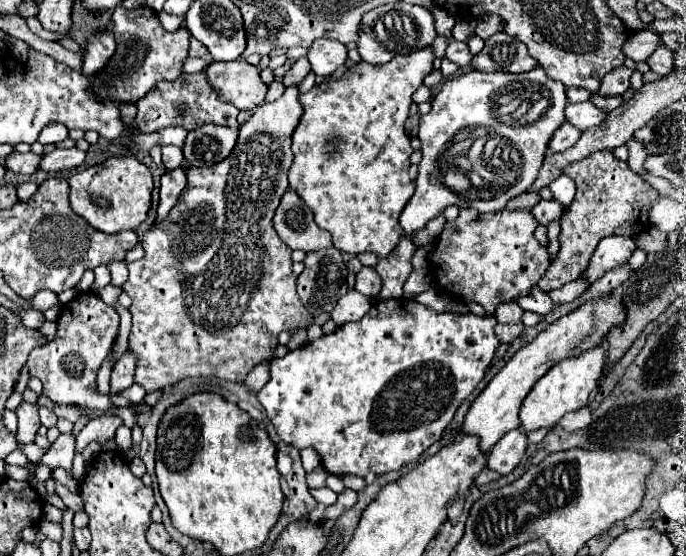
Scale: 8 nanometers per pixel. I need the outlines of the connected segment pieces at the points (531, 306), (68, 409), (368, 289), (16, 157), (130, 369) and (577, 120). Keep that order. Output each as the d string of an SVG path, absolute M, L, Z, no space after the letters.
M537 287L531 289L529 295L517 299L517 303L525 309L525 311L533 311L533 313L539 313L539 315L547 315L551 309L553 309L553 303L549 299L547 293L541 293Z
M56 404L53 405L53 413L55 413L58 419L67 419L75 423L81 415L81 408L75 405Z
M363 267L357 273L357 281L355 281L355 289L367 297L377 297L381 291L381 277L375 271L375 267Z
M13 151L7 157L7 169L13 171L13 173L31 175L31 173L37 171L39 163L41 163L41 155L35 155L33 151L29 151L29 153L17 153L17 151Z
M125 353L113 367L111 371L111 395L119 395L127 387L133 385L133 375L135 375L135 363L137 359L131 353Z
M591 101L585 103L575 103L565 107L565 119L569 125L577 127L579 131L595 127L601 119L605 119L605 113L599 113L597 107L591 105Z

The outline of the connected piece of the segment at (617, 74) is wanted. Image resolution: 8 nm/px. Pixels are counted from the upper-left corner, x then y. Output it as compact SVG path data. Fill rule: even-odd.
M625 65L621 69L613 69L611 73L607 73L601 79L599 95L623 95L629 89L631 75L633 75L633 69L625 67Z

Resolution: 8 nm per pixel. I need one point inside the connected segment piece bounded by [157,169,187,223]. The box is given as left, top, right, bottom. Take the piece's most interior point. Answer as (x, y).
(173, 182)

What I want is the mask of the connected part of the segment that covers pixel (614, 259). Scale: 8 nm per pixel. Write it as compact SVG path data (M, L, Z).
M613 235L613 237L605 237L599 241L591 261L589 261L589 267L585 269L583 275L589 277L589 283L593 283L597 277L601 277L605 271L613 269L613 267L619 267L621 263L627 263L631 253L635 251L635 241L631 237L619 237L619 235Z

